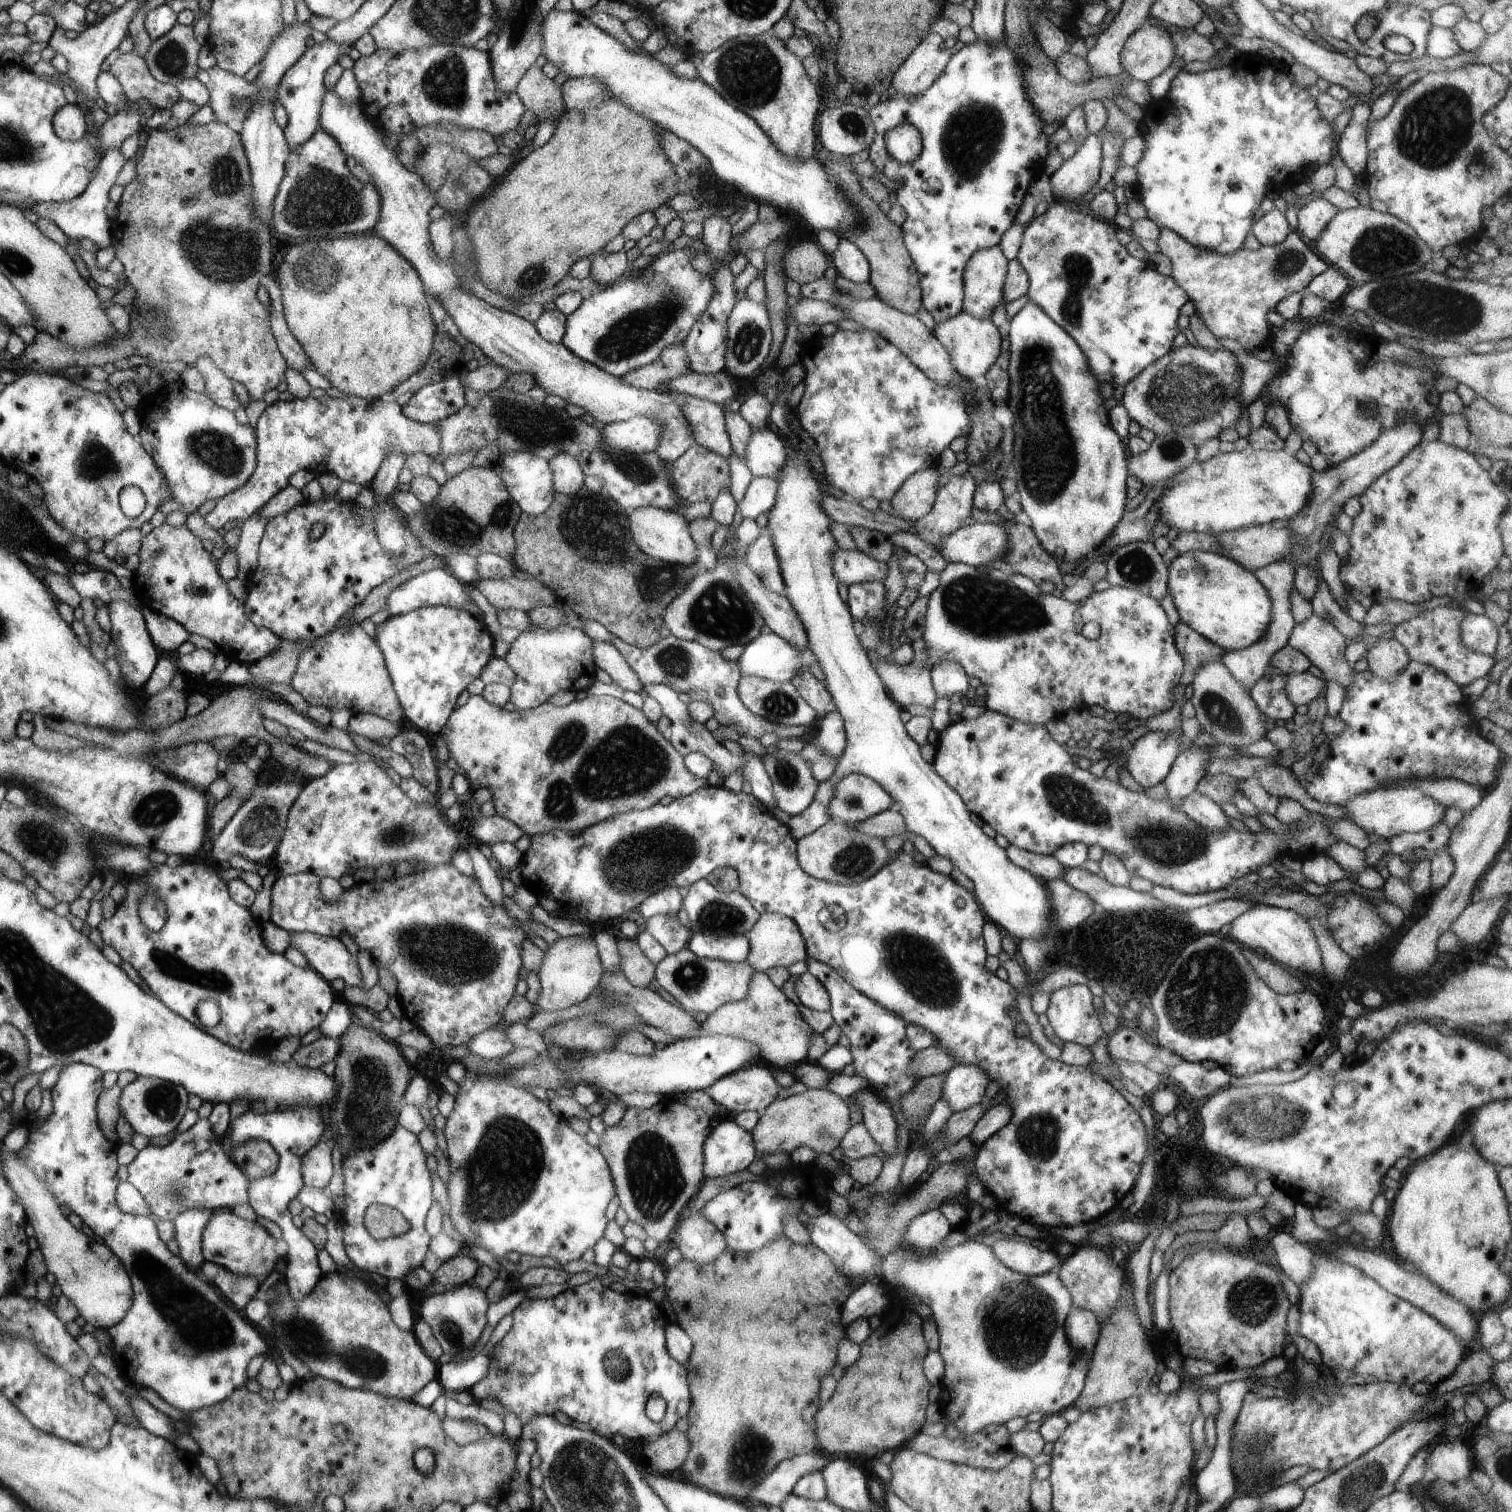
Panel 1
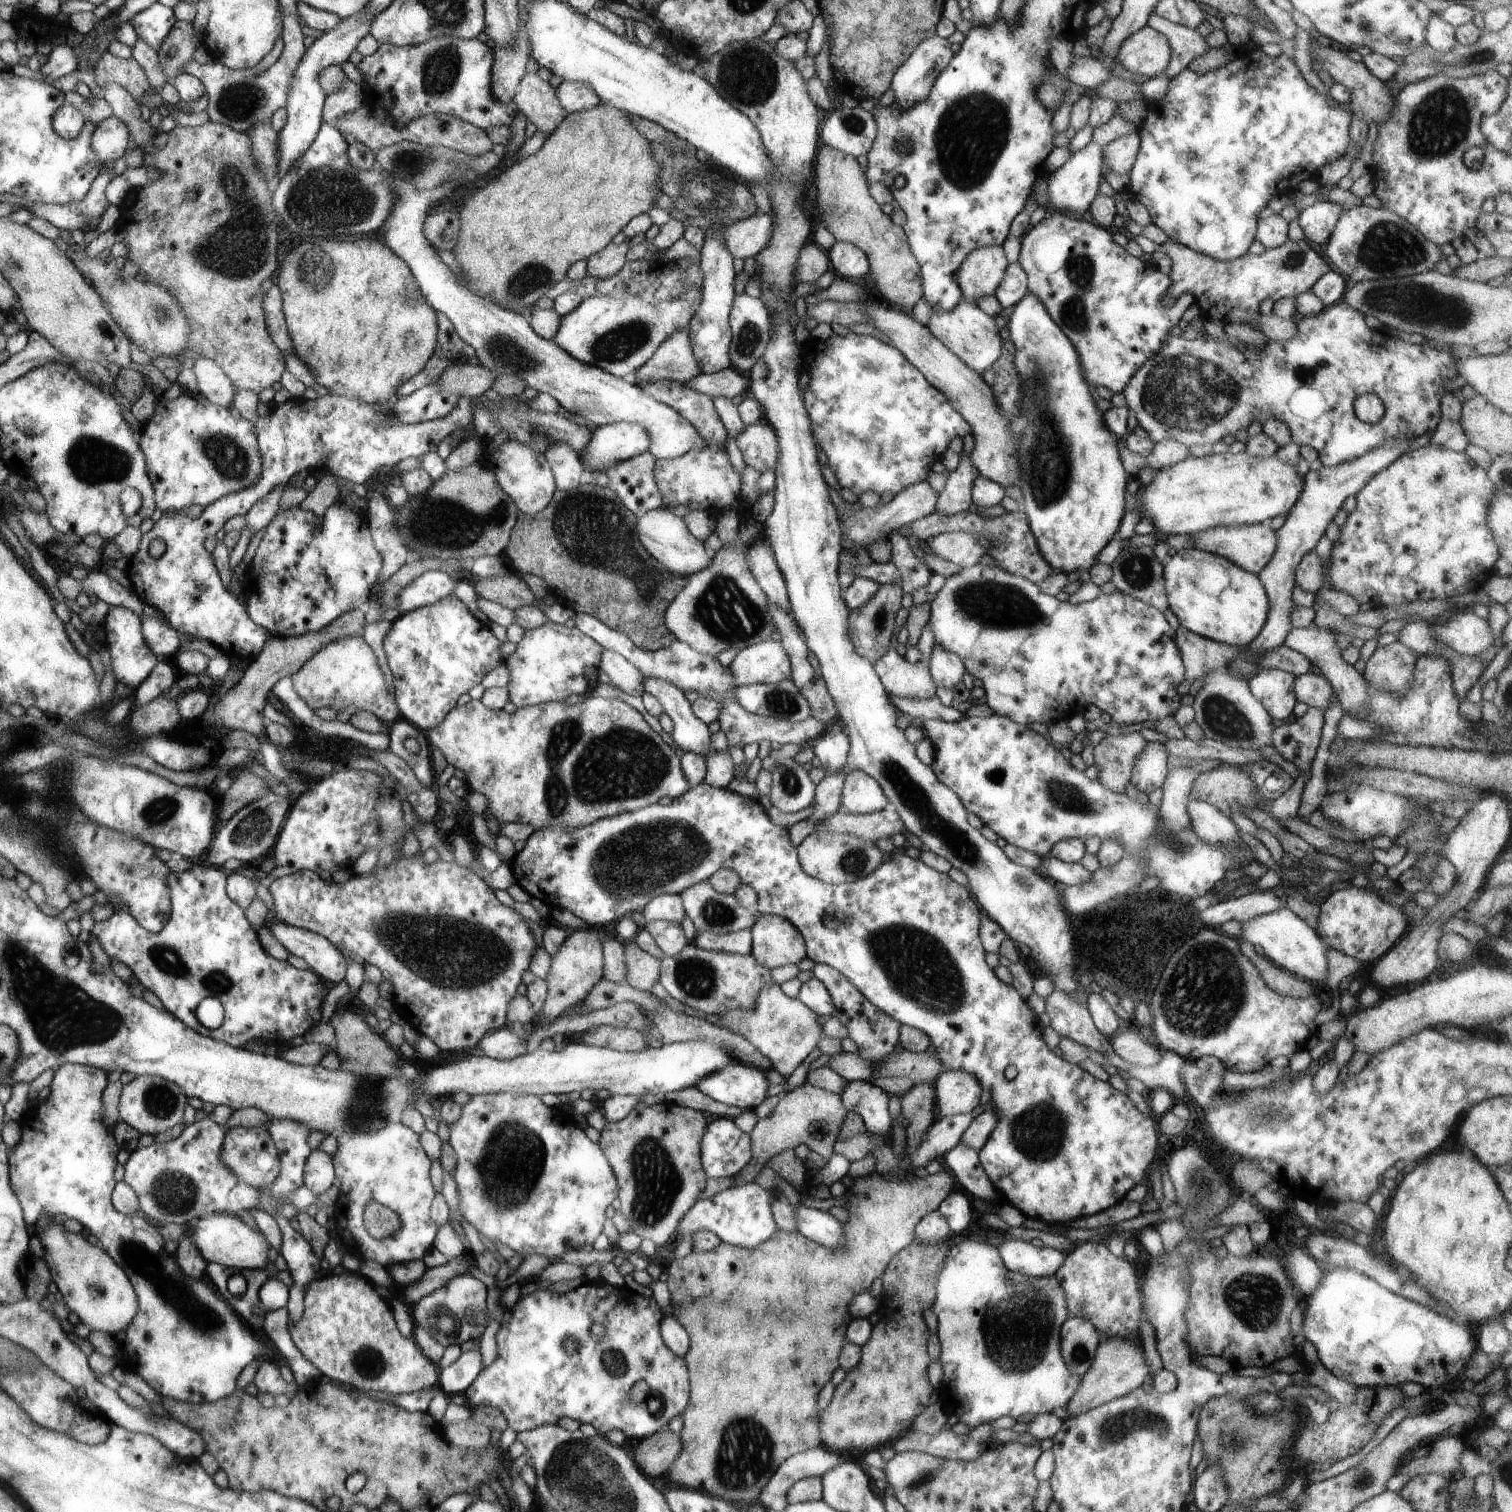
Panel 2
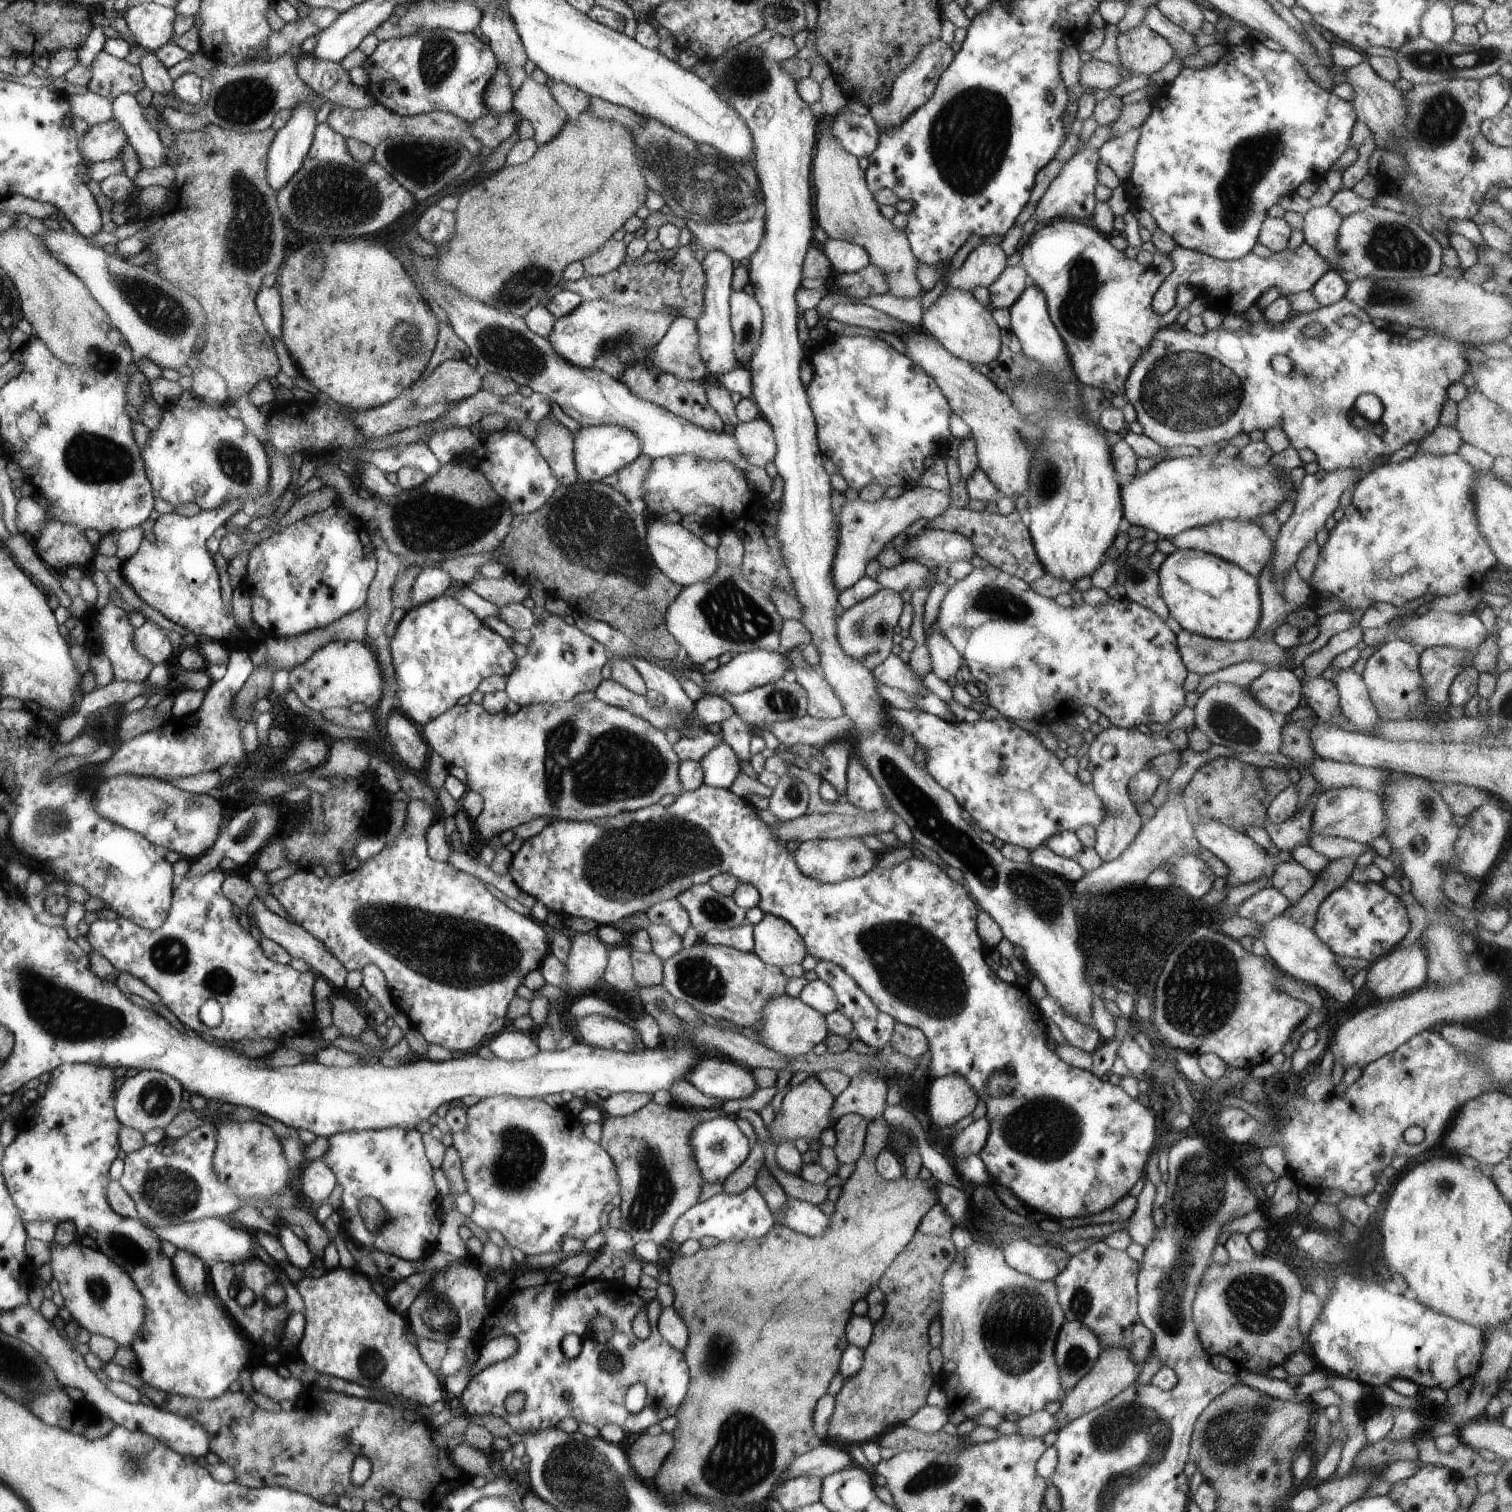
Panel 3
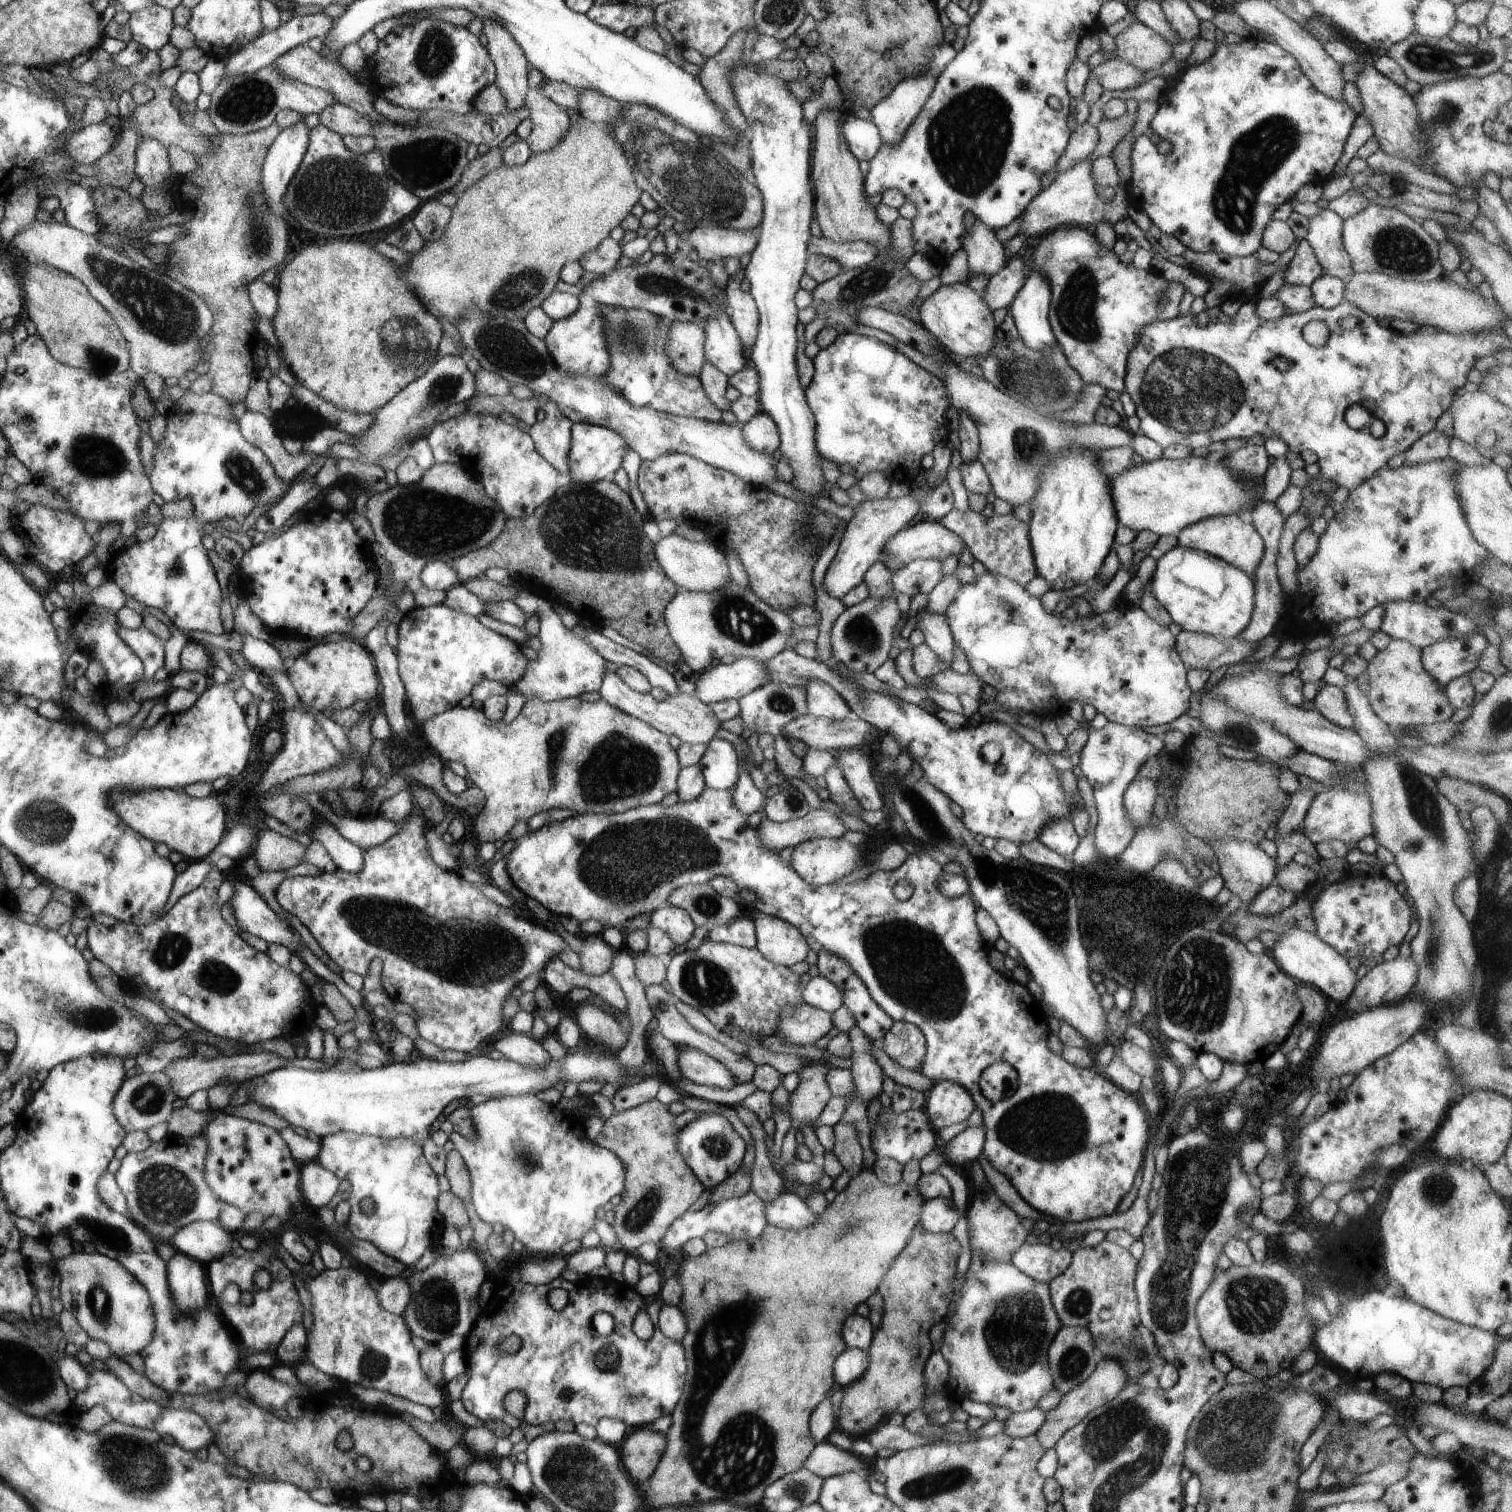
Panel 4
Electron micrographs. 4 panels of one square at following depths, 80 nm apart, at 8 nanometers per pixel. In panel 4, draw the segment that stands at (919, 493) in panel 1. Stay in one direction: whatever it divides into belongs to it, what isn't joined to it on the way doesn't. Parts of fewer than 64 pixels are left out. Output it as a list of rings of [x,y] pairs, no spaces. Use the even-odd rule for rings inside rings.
[[[946,481],[930,492],[923,502],[916,502],[909,495],[892,499],[866,499],[860,504],[853,504],[856,513],[850,522],[846,522],[844,535],[841,538],[838,552],[831,561],[824,577],[823,588],[834,598],[841,598],[863,582],[866,571],[878,561],[885,542],[899,530],[912,524],[916,516],[940,521],[954,508],[954,497]]]

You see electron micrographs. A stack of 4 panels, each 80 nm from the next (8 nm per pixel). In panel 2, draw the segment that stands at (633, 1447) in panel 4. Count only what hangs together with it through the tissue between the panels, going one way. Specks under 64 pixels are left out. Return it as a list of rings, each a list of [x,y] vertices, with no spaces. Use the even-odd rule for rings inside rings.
[[[662,1428],[660,1432],[637,1441],[634,1462],[650,1478],[662,1481],[682,1450],[684,1446],[680,1434]]]

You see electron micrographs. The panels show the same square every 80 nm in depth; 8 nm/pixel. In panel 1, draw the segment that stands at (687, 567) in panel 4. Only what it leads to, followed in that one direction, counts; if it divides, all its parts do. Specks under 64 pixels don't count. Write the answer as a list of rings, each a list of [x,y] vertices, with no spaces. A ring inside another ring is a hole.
[[[642,507],[628,513],[632,526],[632,536],[647,555],[660,559],[665,563],[692,567],[699,565],[696,543],[688,531],[688,521],[678,511],[659,509],[656,507]]]

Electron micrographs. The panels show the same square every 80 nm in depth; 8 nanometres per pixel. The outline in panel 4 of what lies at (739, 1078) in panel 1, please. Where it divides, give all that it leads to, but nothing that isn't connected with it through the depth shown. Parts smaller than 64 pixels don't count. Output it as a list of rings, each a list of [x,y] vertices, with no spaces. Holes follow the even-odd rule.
[[[689,1044],[675,1045],[681,1076],[695,1083],[718,1086],[726,1090],[737,1084],[737,1078],[718,1059]]]

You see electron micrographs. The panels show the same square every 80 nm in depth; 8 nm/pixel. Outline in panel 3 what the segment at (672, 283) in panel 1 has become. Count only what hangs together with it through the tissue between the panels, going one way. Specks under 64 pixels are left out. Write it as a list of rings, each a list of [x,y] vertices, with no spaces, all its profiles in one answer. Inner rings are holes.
[[[602,299],[583,300],[569,315],[557,318],[548,339],[553,349],[574,366],[602,371],[613,375],[615,379],[620,379],[623,370],[632,361],[637,361],[638,357],[646,357],[650,354],[650,350],[653,350],[656,343],[666,334],[675,318],[676,316],[670,311],[653,313],[638,307],[619,307]]]

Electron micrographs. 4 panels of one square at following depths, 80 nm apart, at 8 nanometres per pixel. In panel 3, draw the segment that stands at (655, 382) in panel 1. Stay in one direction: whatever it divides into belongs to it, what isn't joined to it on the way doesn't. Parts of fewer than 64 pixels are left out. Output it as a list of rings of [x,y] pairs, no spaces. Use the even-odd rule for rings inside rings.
[[[676,317],[650,354],[651,363],[667,373],[686,380],[700,380],[708,374],[698,350],[695,320]]]

